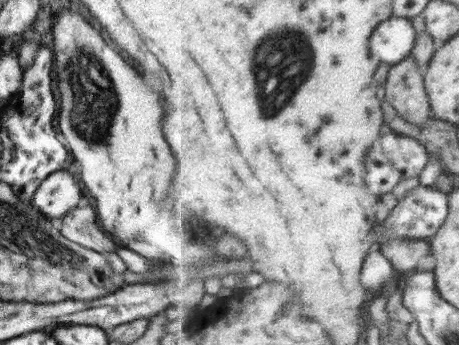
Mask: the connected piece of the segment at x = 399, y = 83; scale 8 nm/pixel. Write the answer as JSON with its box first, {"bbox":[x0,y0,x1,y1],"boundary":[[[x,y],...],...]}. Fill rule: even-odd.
{"bbox":[385,56,434,126],"boundary":[[[410,56],[392,66],[387,77],[385,100],[398,110],[402,118],[417,126],[426,126],[434,115],[425,90],[423,69],[415,58]]]}

